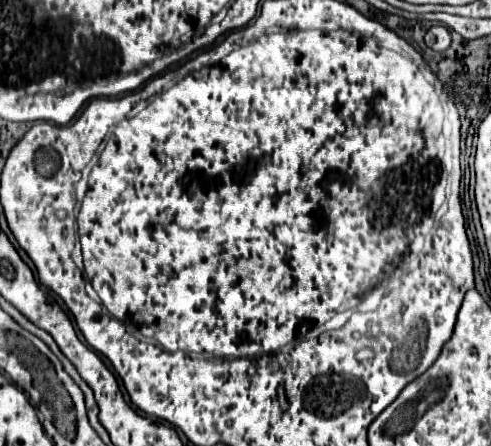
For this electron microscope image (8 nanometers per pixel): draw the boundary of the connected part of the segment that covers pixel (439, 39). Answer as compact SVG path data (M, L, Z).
M435 25L425 33L425 45L433 51L445 51L451 45L451 33L443 25Z

